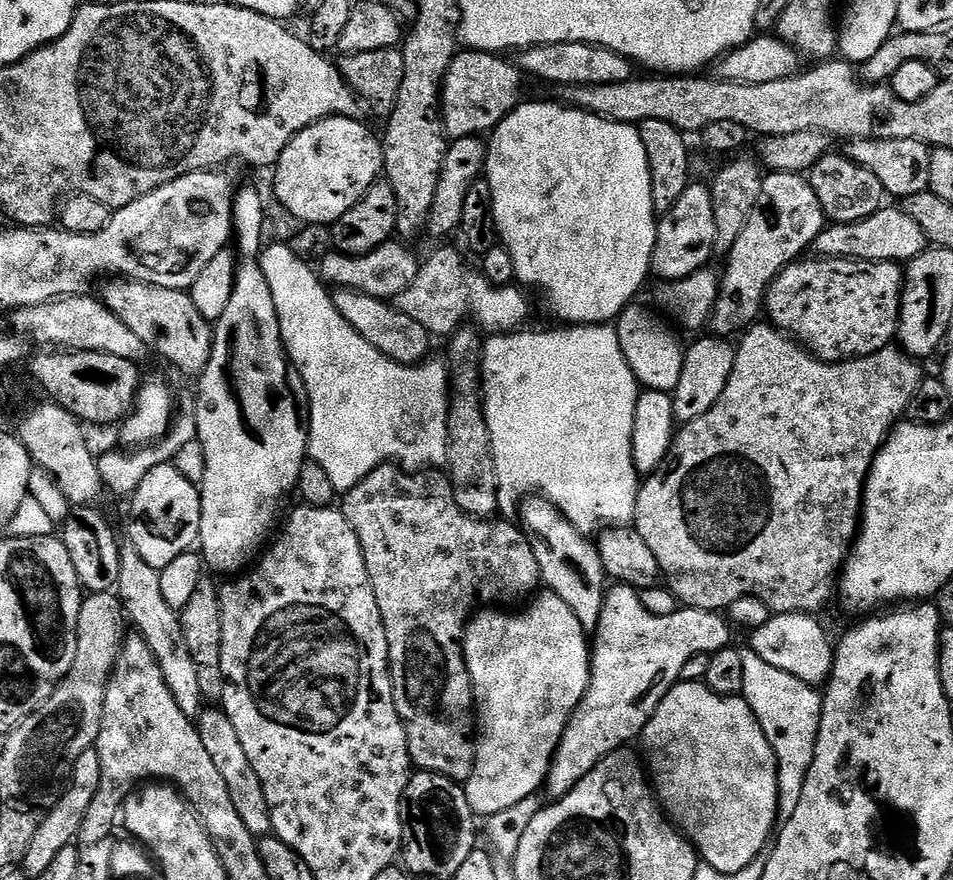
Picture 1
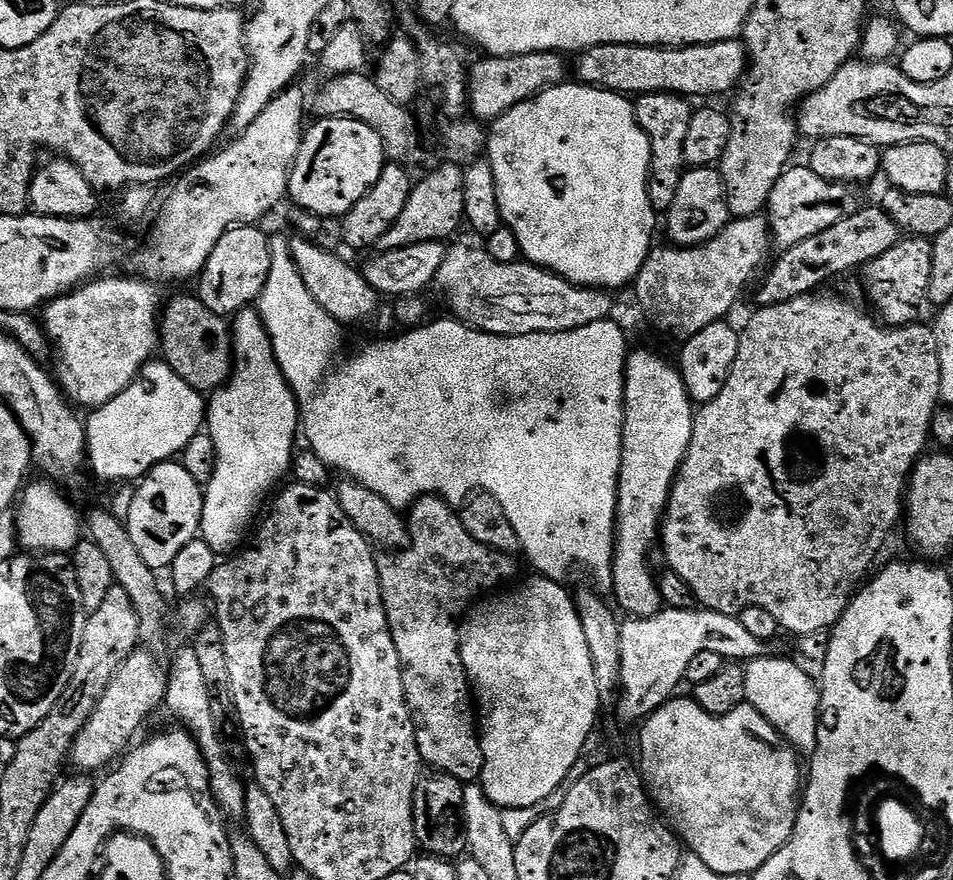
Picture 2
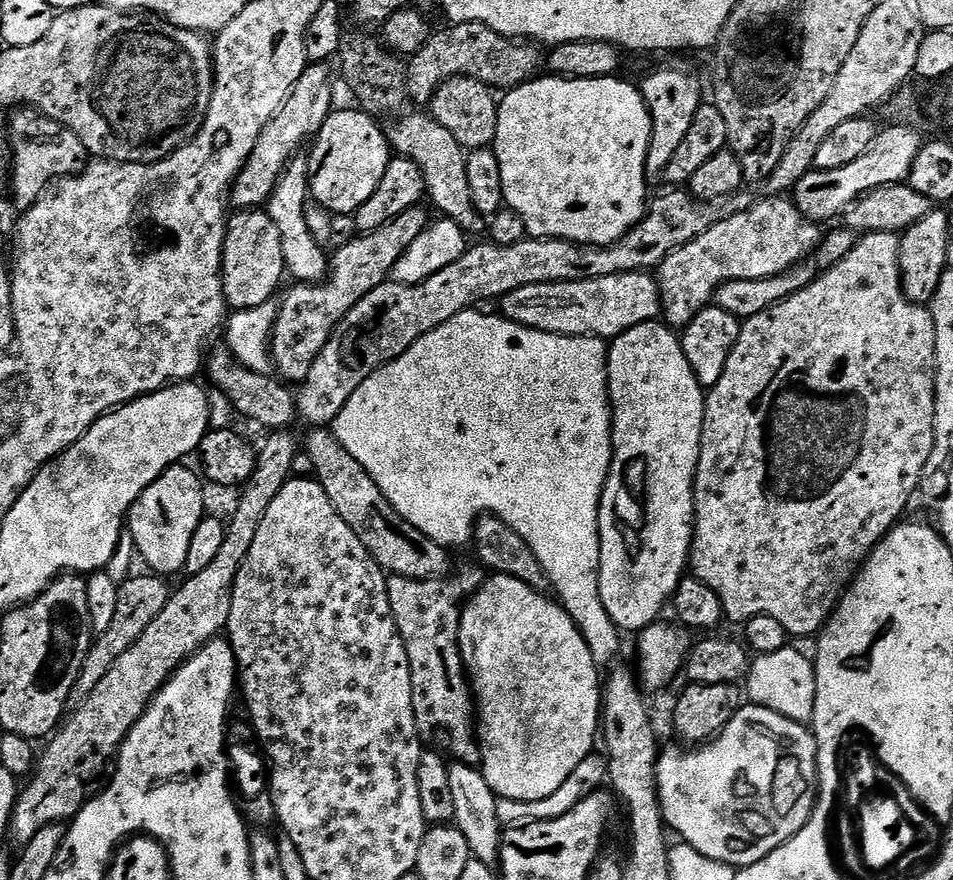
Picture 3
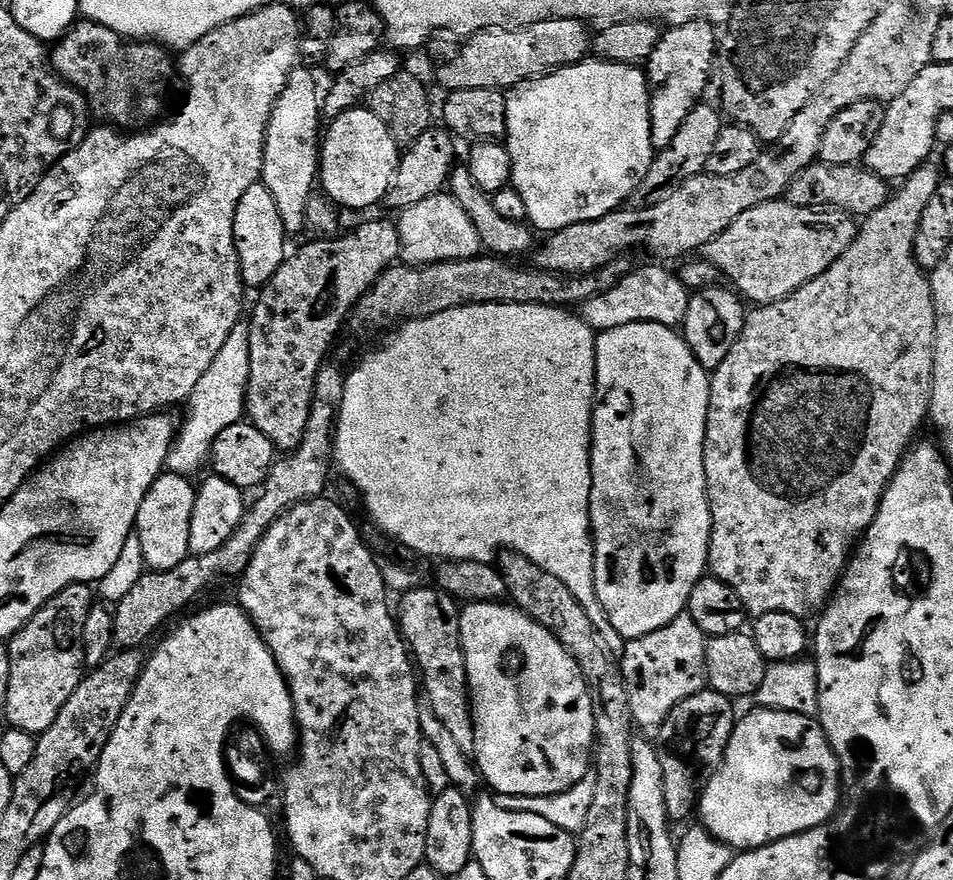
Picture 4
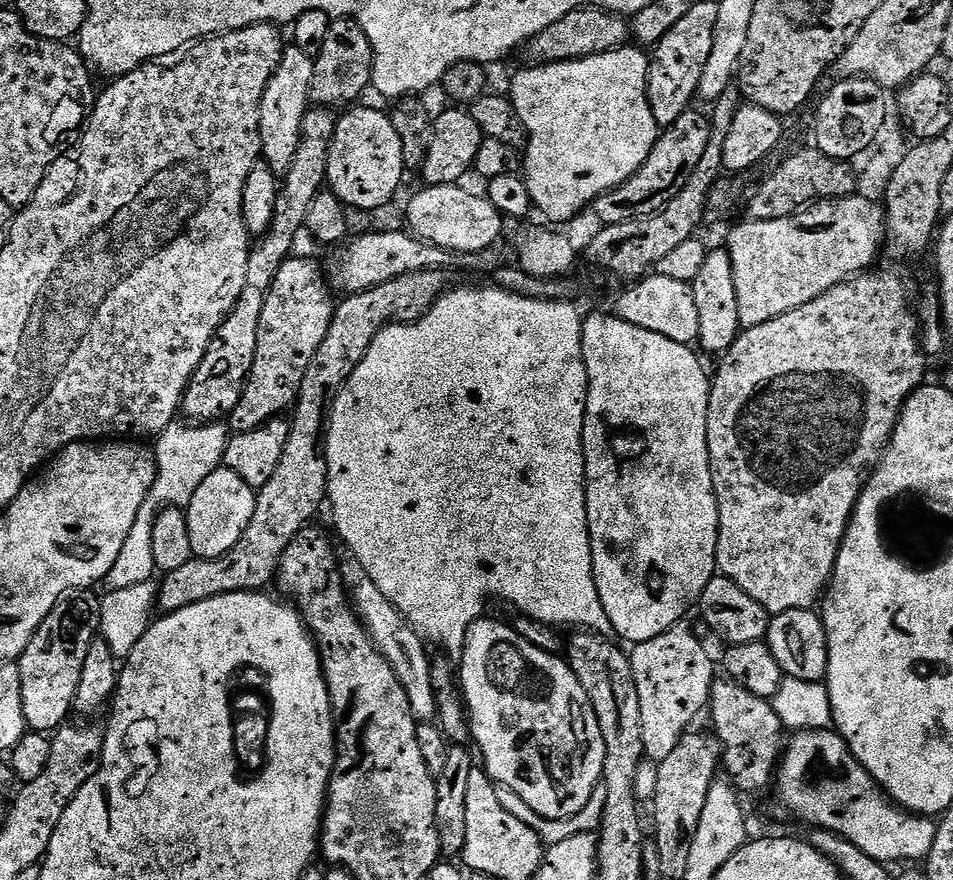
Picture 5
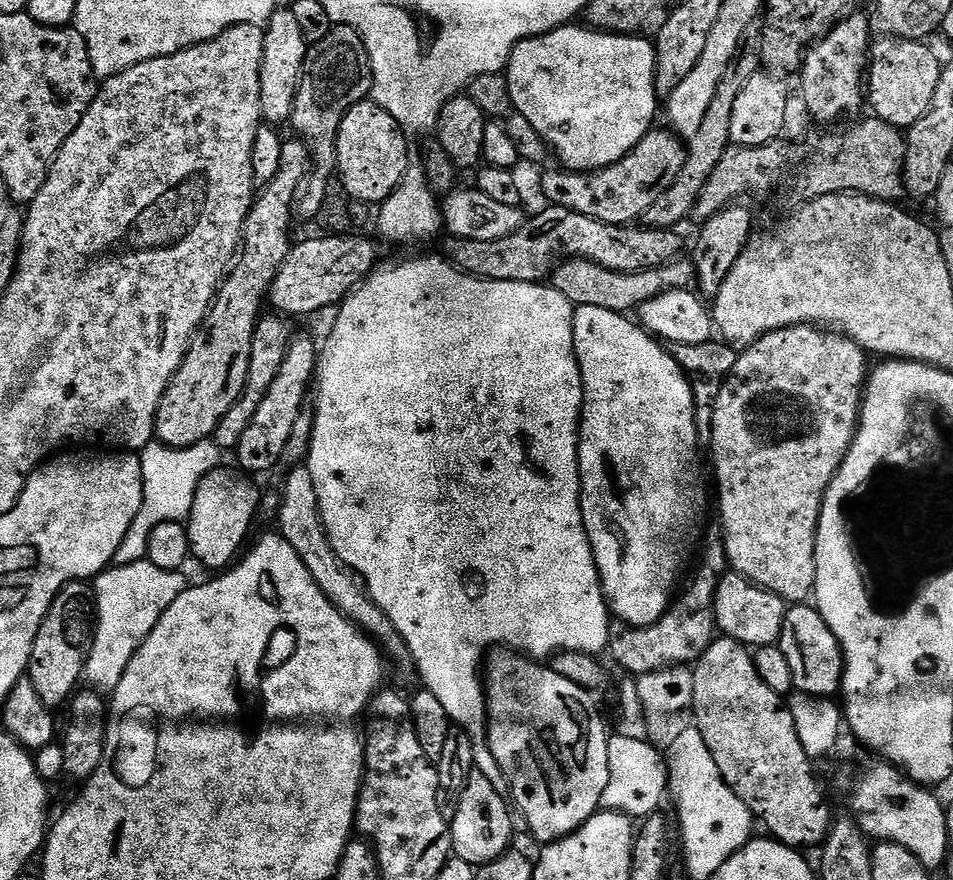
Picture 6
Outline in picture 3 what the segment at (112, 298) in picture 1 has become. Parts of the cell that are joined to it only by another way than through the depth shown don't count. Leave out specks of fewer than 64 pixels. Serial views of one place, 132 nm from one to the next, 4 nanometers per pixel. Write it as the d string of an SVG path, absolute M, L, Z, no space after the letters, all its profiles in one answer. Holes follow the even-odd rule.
M220 346L207 353L206 356L206 372L208 368L208 380L213 385L211 386L215 391L222 393L225 400L232 404L232 411L237 417L245 416L248 420L253 420L256 424L261 424L264 430L288 430L293 426L292 423L297 423L298 417L296 414L296 398L291 388L287 383L281 382L275 375L264 376L263 371L255 368L248 368L244 364L234 358L234 354L226 346Z

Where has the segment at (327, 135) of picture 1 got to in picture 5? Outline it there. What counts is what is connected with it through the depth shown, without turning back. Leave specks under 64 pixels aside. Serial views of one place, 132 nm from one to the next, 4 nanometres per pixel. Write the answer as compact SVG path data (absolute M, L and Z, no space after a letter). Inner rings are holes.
M355 108L336 121L326 184L344 205L377 210L395 198L406 176L402 141L394 130L390 115L382 114L376 108Z

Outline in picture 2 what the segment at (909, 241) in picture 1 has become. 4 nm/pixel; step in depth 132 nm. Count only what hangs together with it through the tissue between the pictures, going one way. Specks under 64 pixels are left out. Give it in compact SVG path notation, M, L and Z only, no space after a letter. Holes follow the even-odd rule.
M862 206L854 214L834 222L826 230L805 238L794 246L783 249L776 261L771 261L770 267L763 273L759 281L760 289L756 292L756 304L762 308L778 306L782 302L790 302L799 296L806 296L820 290L827 280L835 276L844 276L847 272L859 269L874 258L882 258L886 250L890 250L900 241L900 227L885 214L879 206Z

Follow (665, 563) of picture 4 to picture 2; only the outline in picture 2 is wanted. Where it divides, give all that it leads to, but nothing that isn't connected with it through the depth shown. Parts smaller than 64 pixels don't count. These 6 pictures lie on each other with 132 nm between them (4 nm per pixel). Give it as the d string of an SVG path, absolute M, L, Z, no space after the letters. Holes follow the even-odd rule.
M629 351L628 362L624 366L624 437L622 438L622 462L620 463L620 485L618 486L618 503L616 503L616 543L612 554L612 579L610 587L616 595L616 600L620 603L619 611L632 618L642 616L653 616L654 613L661 611L662 601L657 577L652 577L652 572L648 569L648 544L656 544L660 525L664 519L664 508L668 504L668 495L672 492L672 485L676 483L676 471L680 469L680 464L684 460L686 450L690 446L690 434L692 433L692 418L694 415L694 405L692 399L688 397L686 386L682 382L680 373L675 363L667 364L656 352L636 352Z

